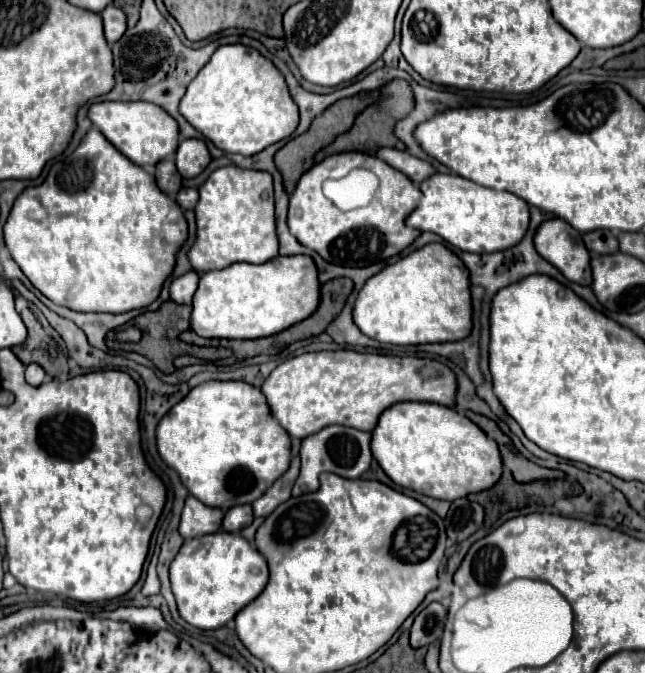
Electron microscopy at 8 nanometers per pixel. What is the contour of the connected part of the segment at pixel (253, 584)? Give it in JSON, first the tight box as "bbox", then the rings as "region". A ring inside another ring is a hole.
{"bbox":[170,532,268,630],"region":[[[216,532],[190,538],[182,544],[170,564],[170,582],[180,616],[200,630],[216,630],[248,606],[256,594],[262,594],[268,584],[268,566],[264,556],[260,556],[246,538],[230,532]]]}

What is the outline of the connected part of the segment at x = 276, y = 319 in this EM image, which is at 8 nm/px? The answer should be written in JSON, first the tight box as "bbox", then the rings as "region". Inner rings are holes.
{"bbox":[190,256,318,338],"region":[[[276,256],[258,266],[240,262],[200,276],[192,300],[190,330],[202,338],[264,338],[308,318],[318,300],[318,270],[310,256]]]}

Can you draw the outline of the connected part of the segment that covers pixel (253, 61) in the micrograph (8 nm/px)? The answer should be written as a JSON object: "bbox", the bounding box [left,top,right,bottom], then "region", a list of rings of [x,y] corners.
{"bbox":[180,44,298,156],"region":[[[226,44],[212,54],[212,58],[198,72],[198,76],[188,84],[184,100],[180,100],[180,114],[216,148],[228,154],[242,156],[254,156],[262,152],[270,144],[288,138],[298,126],[298,106],[288,92],[284,76],[276,70],[270,60],[266,60],[260,52],[244,44]]]}

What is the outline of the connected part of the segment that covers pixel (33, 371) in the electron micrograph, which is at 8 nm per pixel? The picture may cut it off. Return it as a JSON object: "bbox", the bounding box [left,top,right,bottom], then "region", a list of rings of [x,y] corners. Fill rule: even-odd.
{"bbox":[26,364,46,386],"region":[[[28,364],[26,366],[26,382],[32,386],[40,386],[44,382],[46,372],[38,364]]]}

